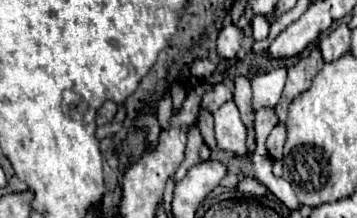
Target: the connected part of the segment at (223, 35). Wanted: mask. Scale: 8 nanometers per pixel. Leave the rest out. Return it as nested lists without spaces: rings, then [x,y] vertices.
[[[230,24],[224,26],[218,32],[218,42],[216,42],[216,52],[222,58],[234,58],[236,52],[240,50],[240,28]]]

